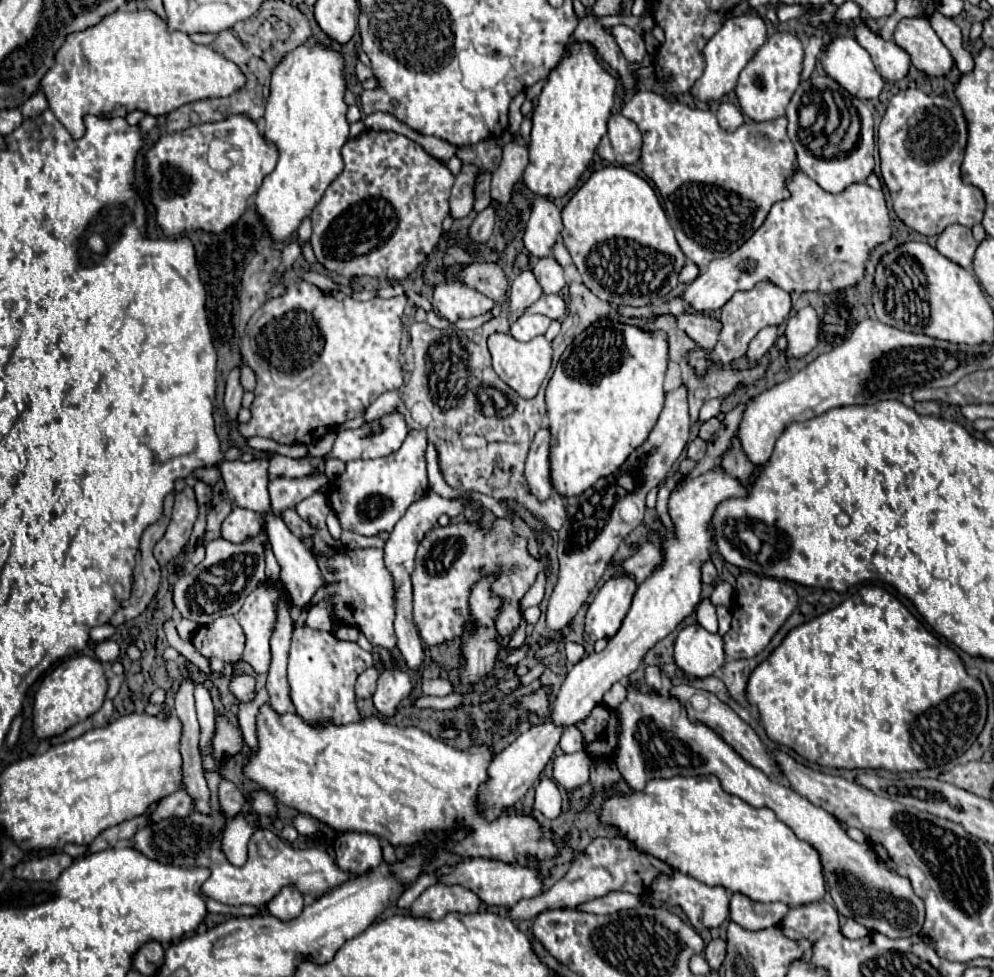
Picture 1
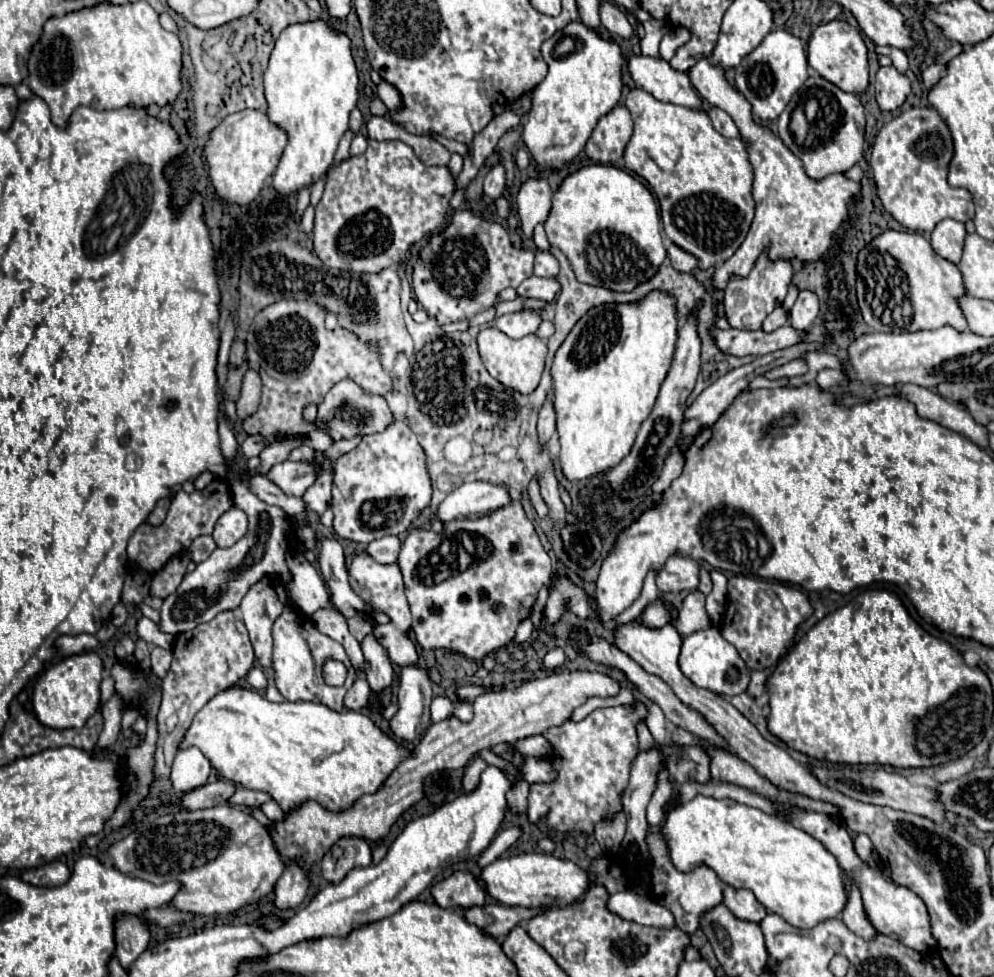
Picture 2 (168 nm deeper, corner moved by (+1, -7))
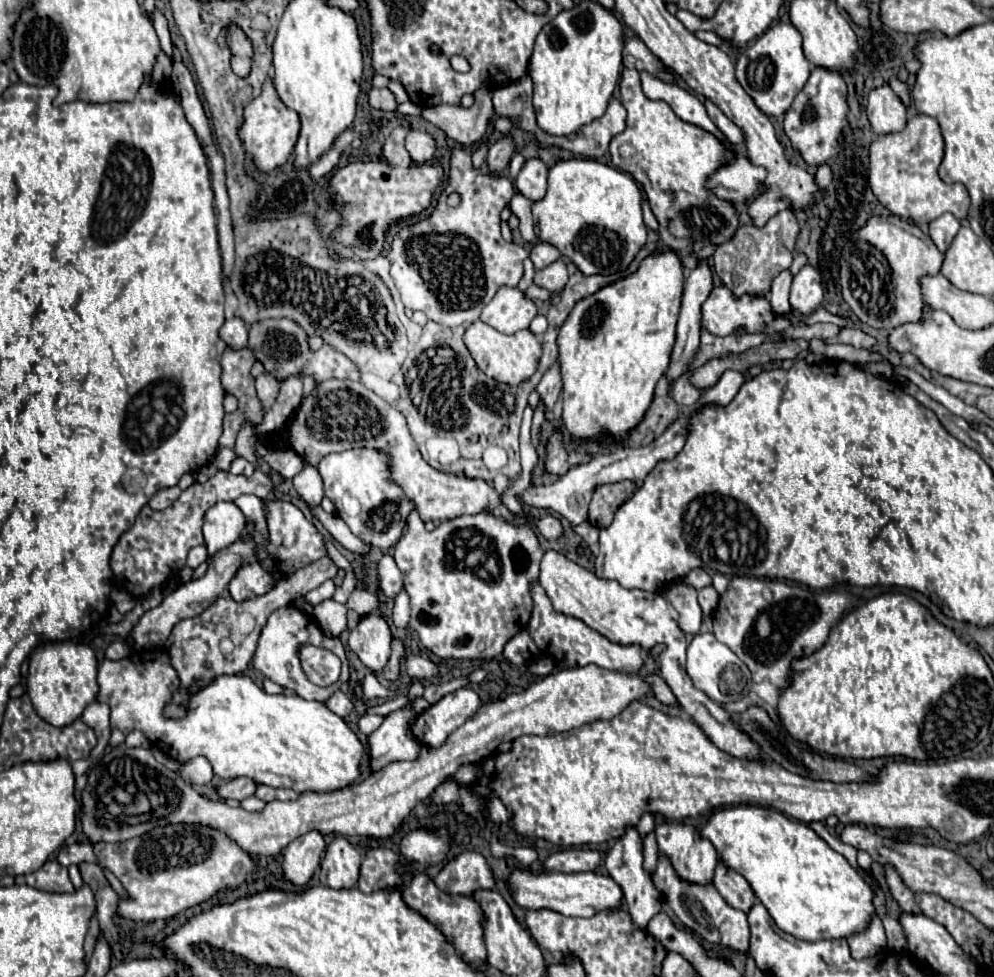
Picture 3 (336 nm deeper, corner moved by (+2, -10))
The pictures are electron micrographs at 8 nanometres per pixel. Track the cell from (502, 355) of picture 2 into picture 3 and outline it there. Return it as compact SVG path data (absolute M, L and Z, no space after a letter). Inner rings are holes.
M475 321L465 331L465 345L471 351L477 367L491 379L507 385L521 385L523 381L531 379L539 365L541 357L541 341L531 331L517 331L513 335L503 335L491 325L483 321Z

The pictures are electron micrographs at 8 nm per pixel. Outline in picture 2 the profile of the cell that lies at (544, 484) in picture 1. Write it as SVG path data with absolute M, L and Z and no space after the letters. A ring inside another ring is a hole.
M552 392L548 394L546 402L542 404L540 412L538 412L538 438L540 442L548 442L550 436L556 430L556 414L554 414L554 406L552 406Z

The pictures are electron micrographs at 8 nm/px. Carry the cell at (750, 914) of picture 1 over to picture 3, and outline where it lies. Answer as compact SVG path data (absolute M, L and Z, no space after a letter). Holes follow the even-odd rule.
M723 863L717 865L715 869L715 879L713 879L715 889L719 895L735 909L741 909L743 913L751 911L751 905L755 905L755 893L747 879L735 871L729 871Z

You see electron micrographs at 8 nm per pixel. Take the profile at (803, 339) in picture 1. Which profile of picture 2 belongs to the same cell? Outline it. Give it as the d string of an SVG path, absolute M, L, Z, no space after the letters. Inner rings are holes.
M800 290L790 310L790 324L798 330L808 330L816 316L818 316L818 296L812 290Z

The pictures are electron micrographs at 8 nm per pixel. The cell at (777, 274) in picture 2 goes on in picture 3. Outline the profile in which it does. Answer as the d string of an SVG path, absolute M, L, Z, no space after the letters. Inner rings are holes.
M793 211L777 213L761 229L753 225L743 225L729 243L717 247L713 255L715 273L719 275L721 283L735 293L735 297L743 297L747 293L753 297L769 297L773 279L781 271L787 271L793 263L797 235L799 235L799 225Z

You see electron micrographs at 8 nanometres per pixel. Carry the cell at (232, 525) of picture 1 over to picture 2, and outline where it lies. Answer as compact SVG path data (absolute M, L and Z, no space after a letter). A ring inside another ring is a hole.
M232 506L228 512L224 512L218 518L212 538L216 540L218 546L232 546L234 542L238 542L246 534L246 528L248 528L246 514L240 508Z

